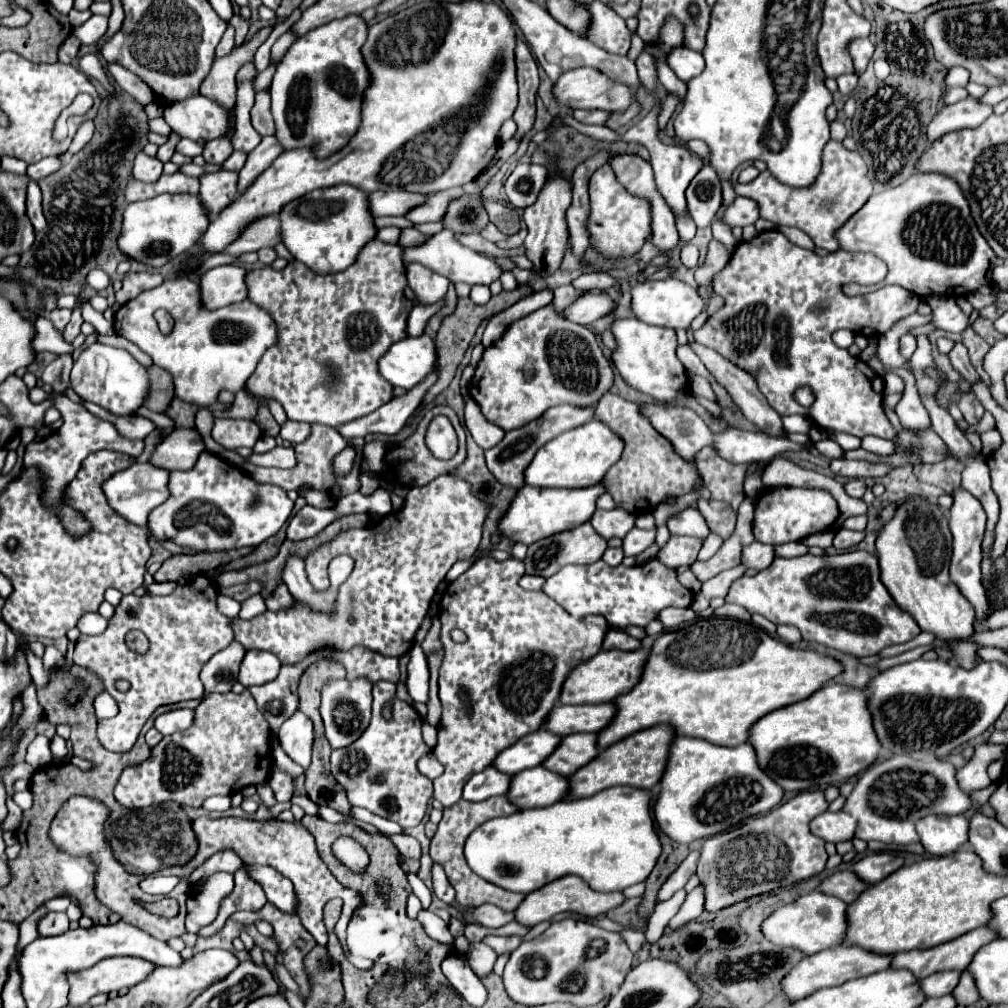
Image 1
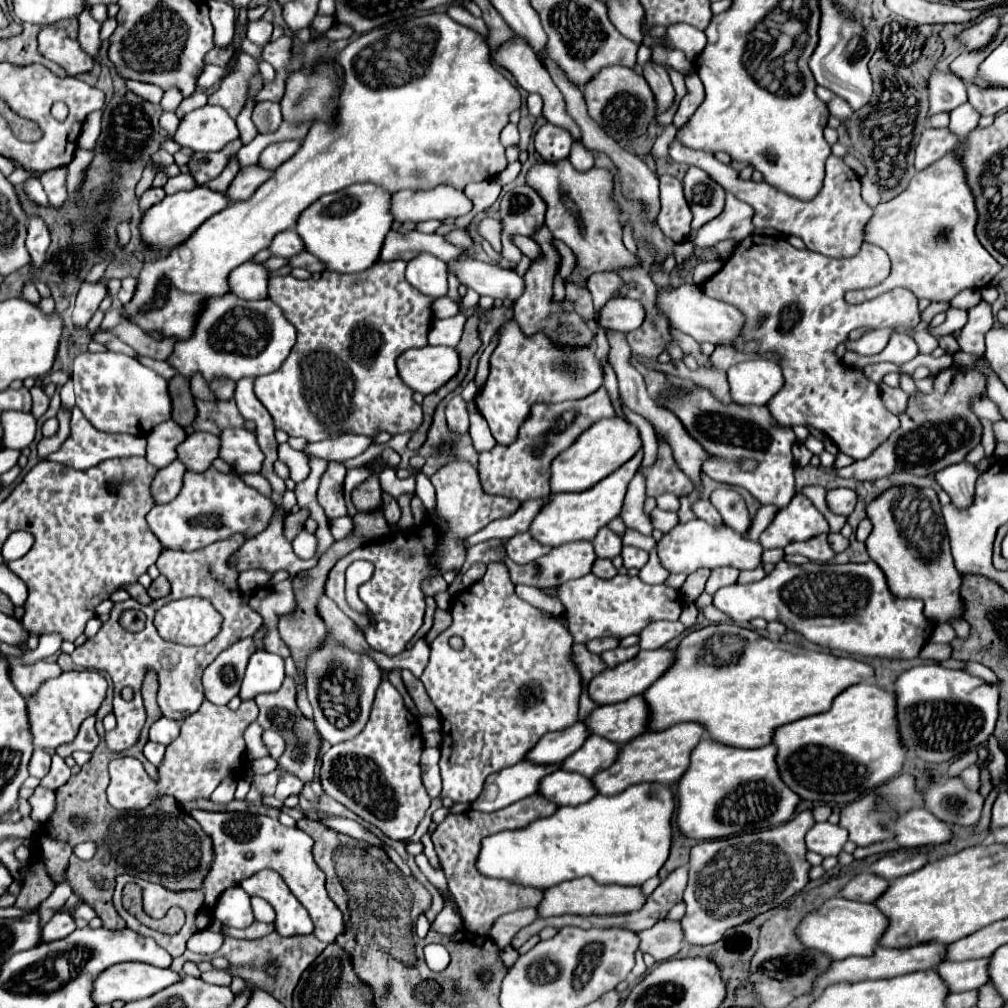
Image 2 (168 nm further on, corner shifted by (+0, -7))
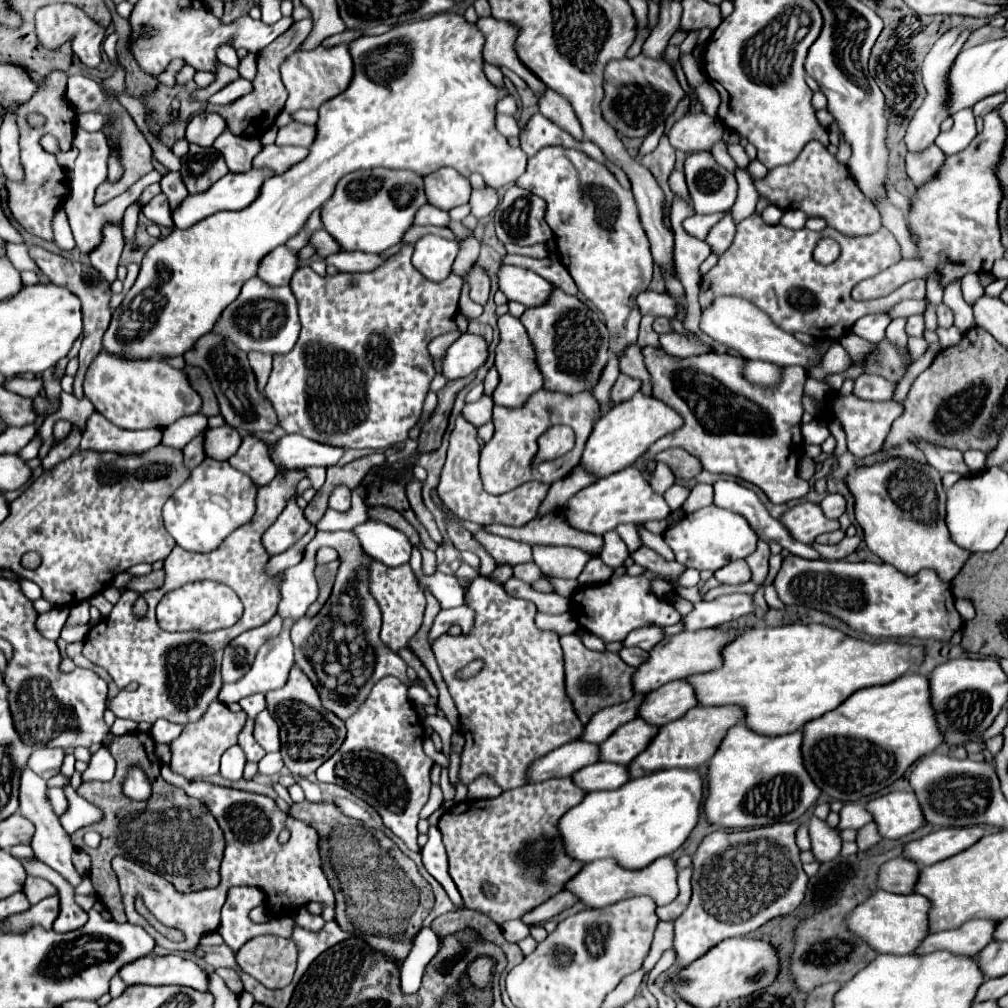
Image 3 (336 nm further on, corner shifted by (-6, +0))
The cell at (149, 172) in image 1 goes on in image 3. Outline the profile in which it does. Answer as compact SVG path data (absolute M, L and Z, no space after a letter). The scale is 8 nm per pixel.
M163 192L157 194L153 200L149 200L149 202L143 206L143 214L145 214L151 222L155 222L155 224L159 224L159 226L167 226L167 228L173 226L173 222L171 222L171 208L169 208L167 196L165 196Z

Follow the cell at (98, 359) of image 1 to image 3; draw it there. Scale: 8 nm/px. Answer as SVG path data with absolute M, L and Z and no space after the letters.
M103 350L89 364L85 382L83 382L83 390L85 390L85 398L89 398L93 402L97 412L101 412L113 424L119 424L119 428L131 428L131 430L167 428L181 416L199 412L199 406L201 406L201 398L191 388L183 370L171 368L163 360L123 360L123 356L111 356L111 352L103 352Z

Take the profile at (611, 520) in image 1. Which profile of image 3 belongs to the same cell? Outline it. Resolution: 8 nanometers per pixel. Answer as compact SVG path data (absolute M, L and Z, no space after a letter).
M615 530L611 532L605 532L603 534L603 552L601 552L601 560L607 564L607 566L613 566L613 568L619 568L625 558L629 556L629 550L625 546L625 542L619 538L619 534Z

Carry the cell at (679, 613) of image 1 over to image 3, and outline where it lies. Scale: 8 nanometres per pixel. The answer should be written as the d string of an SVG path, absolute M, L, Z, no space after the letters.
M647 626L647 628L637 628L633 630L625 640L623 646L639 646L643 650L651 650L657 642L663 640L663 628Z

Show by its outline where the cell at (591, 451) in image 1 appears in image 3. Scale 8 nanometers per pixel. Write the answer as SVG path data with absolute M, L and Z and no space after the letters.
M637 392L631 400L613 406L605 416L595 422L579 466L597 478L615 474L633 464L655 440L659 440L667 432L677 430L681 424L683 420L675 410L655 400L653 396L643 396L641 392Z

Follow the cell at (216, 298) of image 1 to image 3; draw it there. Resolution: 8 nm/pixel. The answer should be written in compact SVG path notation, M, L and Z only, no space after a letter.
M279 246L259 262L257 276L271 286L287 286L297 270L297 252L287 246Z

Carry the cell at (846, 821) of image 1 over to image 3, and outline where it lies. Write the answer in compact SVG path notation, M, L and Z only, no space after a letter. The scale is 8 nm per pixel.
M811 818L809 820L809 838L811 838L811 852L819 862L829 862L841 852L841 836L839 828L829 826L825 820Z

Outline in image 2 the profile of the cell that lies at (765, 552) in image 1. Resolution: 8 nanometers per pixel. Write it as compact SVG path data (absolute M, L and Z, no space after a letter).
M691 519L687 523L679 523L675 529L663 535L663 539L657 543L657 553L661 559L661 565L669 573L693 573L701 567L715 569L715 567L735 567L739 571L743 569L755 569L761 563L763 547L757 541L749 541L743 535L737 535L727 525L709 525L703 519Z

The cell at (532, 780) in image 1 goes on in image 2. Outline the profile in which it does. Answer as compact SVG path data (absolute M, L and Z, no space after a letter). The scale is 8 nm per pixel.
M559 769L541 781L539 793L545 795L547 799L553 799L561 807L561 805L581 805L585 801L591 801L597 795L597 789L589 777Z

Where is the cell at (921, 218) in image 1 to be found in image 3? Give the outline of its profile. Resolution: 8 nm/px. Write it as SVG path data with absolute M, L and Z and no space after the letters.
M993 110L985 116L983 132L977 134L965 150L947 156L945 164L937 172L937 176L933 176L927 184L923 184L915 190L915 198L911 200L911 208L909 208L909 216L907 216L907 228L911 232L915 232L915 236L919 236L919 244L917 244L917 254L919 256L917 258L903 258L881 274L859 282L853 288L853 298L855 300L871 300L871 298L887 296L895 288L899 288L901 284L905 284L913 278L927 280L931 274L937 274L939 284L943 288L947 288L951 282L963 278L965 274L991 272L993 262L1003 258L1003 252L1005 252L1003 246L1001 246L1001 240L999 240L1001 236L999 236L999 226L997 226L997 208L999 208L999 202L1001 202L1001 188L999 188L999 180L995 176L995 166L999 162L1005 140L1007 140L1007 132L1005 132L1003 120L999 118L997 110Z

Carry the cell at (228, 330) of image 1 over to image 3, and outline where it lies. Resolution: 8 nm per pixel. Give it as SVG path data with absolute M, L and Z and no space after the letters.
M255 276L247 280L247 284L243 284L235 302L231 302L231 306L223 310L223 314L219 316L213 328L213 334L221 336L223 340L231 340L239 350L247 354L267 352L271 356L279 356L279 354L291 352L291 348L299 338L299 330L301 330L301 324L299 324L297 304L291 288L289 286L271 288Z

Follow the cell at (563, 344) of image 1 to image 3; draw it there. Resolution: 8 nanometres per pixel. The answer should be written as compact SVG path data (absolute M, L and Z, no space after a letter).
M511 314L499 316L499 336L501 340L495 348L495 368L499 372L499 386L493 392L493 402L503 408L519 408L529 400L529 396L543 388L543 376L535 364L535 348L519 318Z

